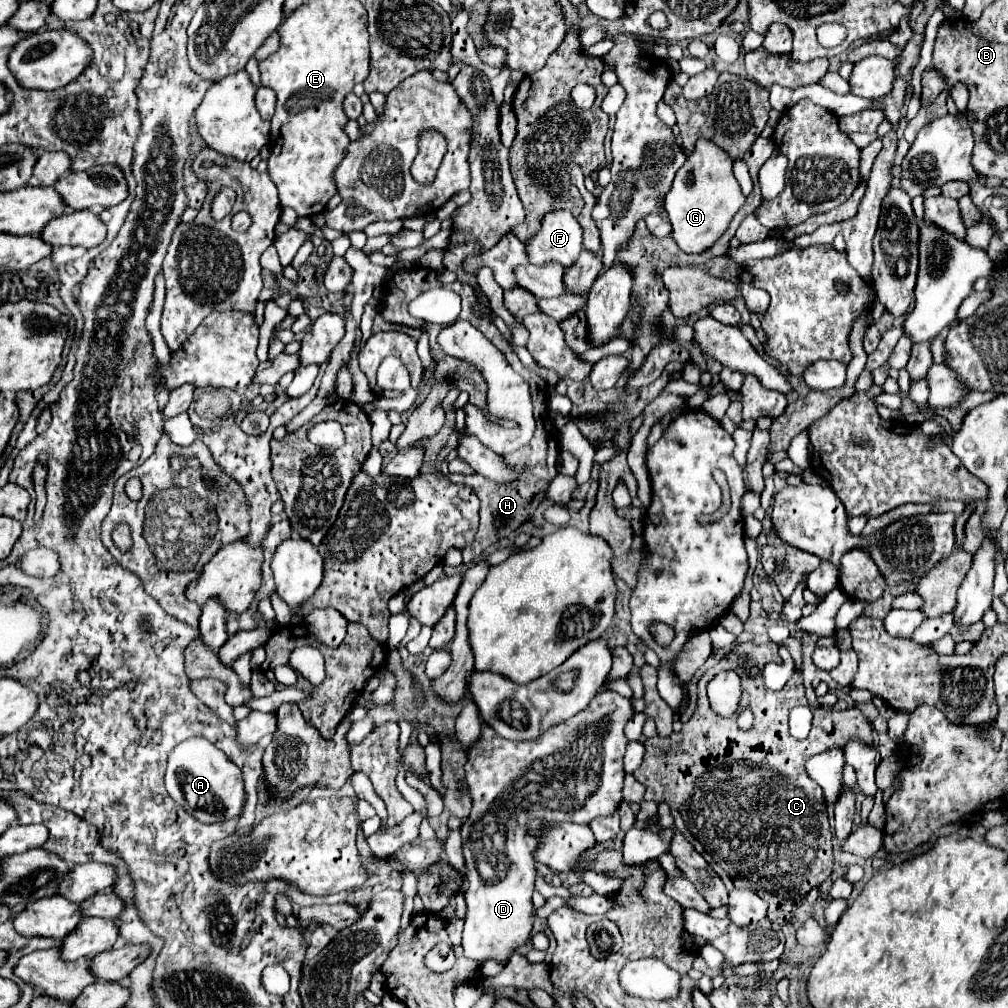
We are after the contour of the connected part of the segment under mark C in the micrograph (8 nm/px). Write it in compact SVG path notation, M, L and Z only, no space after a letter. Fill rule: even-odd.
M743 643L743 645L737 645L737 647L735 647L727 657L723 657L723 659L721 659L713 669L709 669L709 671L701 677L701 681L699 681L699 701L697 701L697 711L695 711L695 715L693 715L693 717L683 725L683 731L681 731L681 733L673 733L673 735L667 737L667 739L663 739L663 737L649 737L649 739L645 741L645 757L643 757L641 765L635 769L633 775L635 775L635 779L637 779L641 785L645 785L645 799L647 799L647 801L657 801L657 803L667 801L671 809L677 809L677 811L681 813L681 817L683 817L687 829L691 831L691 835L693 835L693 837L703 845L703 849L713 857L713 861L729 873L729 877L733 879L735 887L751 885L751 887L755 887L755 889L763 889L763 897L765 897L765 901L769 903L771 923L785 925L785 923L795 915L795 911L799 909L803 897L805 897L813 887L817 887L819 883L823 883L823 881L833 873L831 827L829 827L829 817L827 817L827 809L825 809L825 801L823 801L823 791L821 791L821 787L819 787L811 777L807 777L807 773L805 773L805 761L807 761L809 757L817 755L817 753L823 753L825 749L835 747L835 745L839 745L844 749L845 745L847 745L853 737L859 737L861 741L873 745L873 737L871 737L871 725L869 725L867 717L865 717L857 707L849 707L849 709L845 709L845 711L823 711L823 709L819 709L819 707L811 707L811 711L813 711L813 729L811 729L811 733L809 733L803 741L793 739L791 733L789 733L789 725L787 725L789 711L791 711L793 707L797 707L797 705L807 705L807 707L809 707L809 701L807 701L807 697L805 697L803 681L801 681L799 675L795 675L793 679L789 679L781 691L771 691L771 689L765 687L765 683L763 683L763 667L765 667L767 663L771 663L771 661L779 661L779 645L777 645L777 643L763 643L763 645ZM723 669L733 669L733 671L741 677L743 697L741 697L741 703L739 703L739 711L743 711L743 709L747 707L747 709L753 711L753 717L755 717L751 729L747 729L747 731L739 729L735 717L733 717L733 719L725 719L725 717L713 713L711 707L709 707L707 683L715 677L717 671L723 671Z

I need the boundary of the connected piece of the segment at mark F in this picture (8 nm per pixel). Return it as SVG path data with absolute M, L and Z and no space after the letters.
M551 211L543 217L539 231L525 243L529 261L539 265L555 259L569 267L583 249L581 235L583 231L569 211Z

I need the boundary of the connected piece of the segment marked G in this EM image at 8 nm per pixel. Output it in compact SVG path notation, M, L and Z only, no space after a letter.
M699 139L665 195L665 211L669 213L669 221L673 225L671 237L681 251L703 253L725 233L743 203L745 197L733 175L733 159L713 141Z

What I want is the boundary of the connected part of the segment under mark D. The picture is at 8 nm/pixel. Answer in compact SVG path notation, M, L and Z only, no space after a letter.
M601 691L585 711L561 725L551 727L535 741L509 741L499 737L489 725L483 725L481 739L471 747L465 765L469 793L473 799L471 815L461 825L469 881L469 889L465 893L467 917L463 929L465 957L475 961L497 961L505 965L511 955L529 941L535 917L531 895L535 889L533 849L537 849L537 837L527 837L525 825L535 817L545 821L571 821L587 825L595 817L609 815L617 809L621 803L621 787L625 777L623 755L627 739L623 735L623 727L631 717L633 709L629 699L615 691Z

